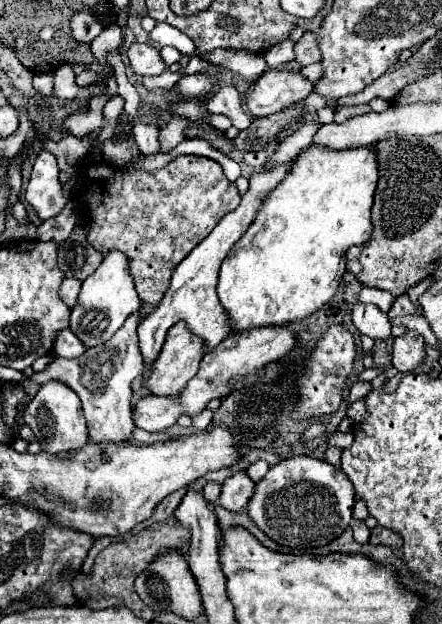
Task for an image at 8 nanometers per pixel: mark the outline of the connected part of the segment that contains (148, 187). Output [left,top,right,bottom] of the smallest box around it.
[76,156,240,306]

